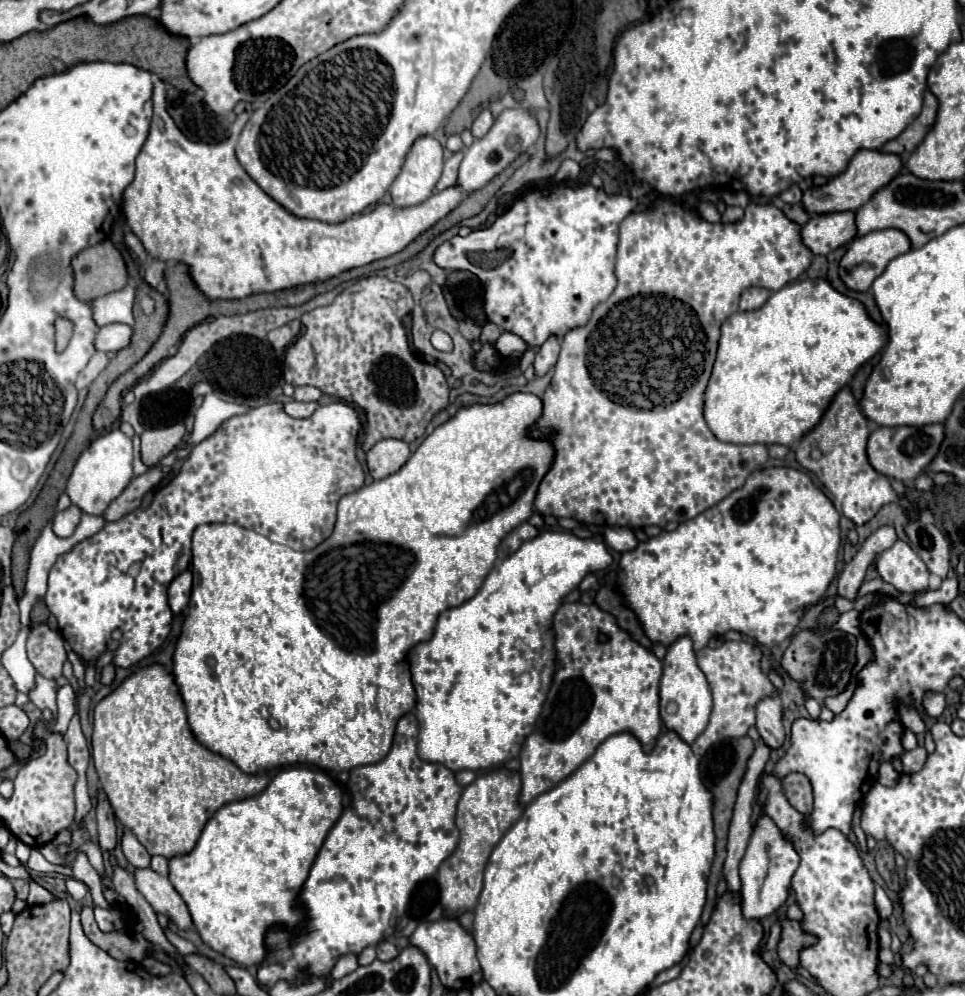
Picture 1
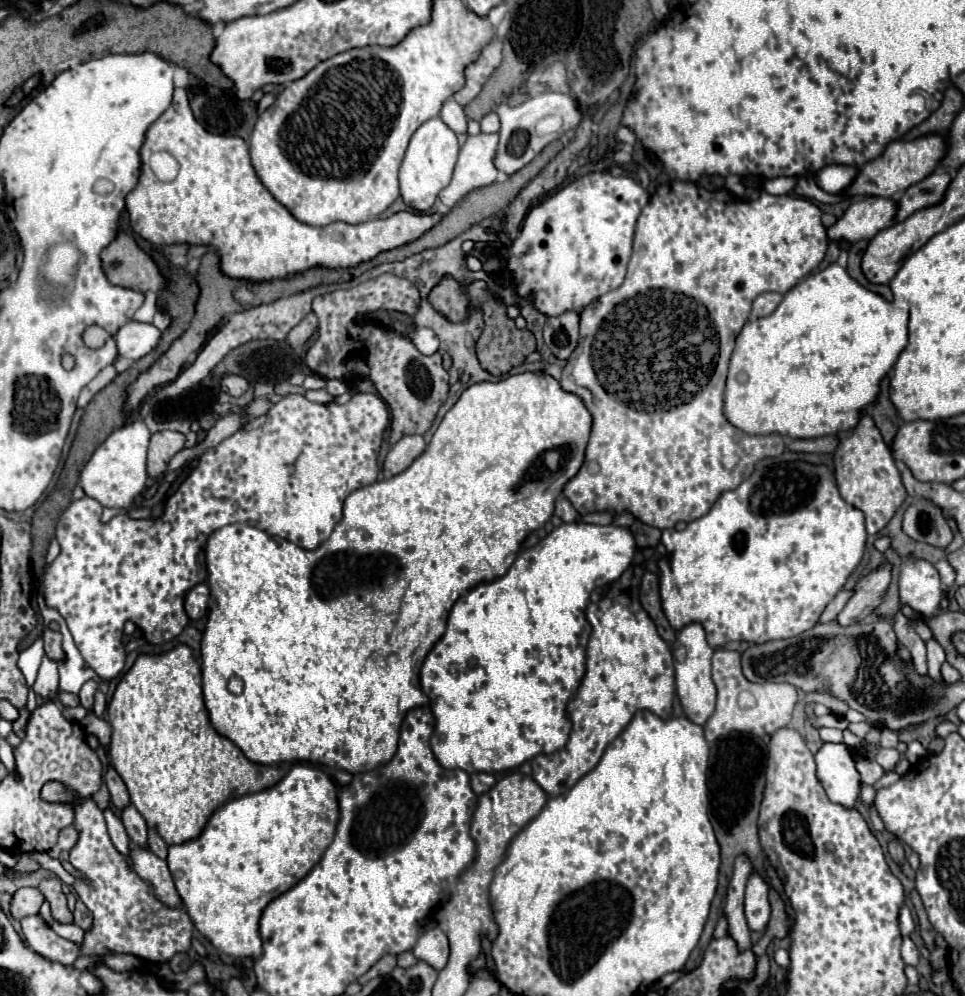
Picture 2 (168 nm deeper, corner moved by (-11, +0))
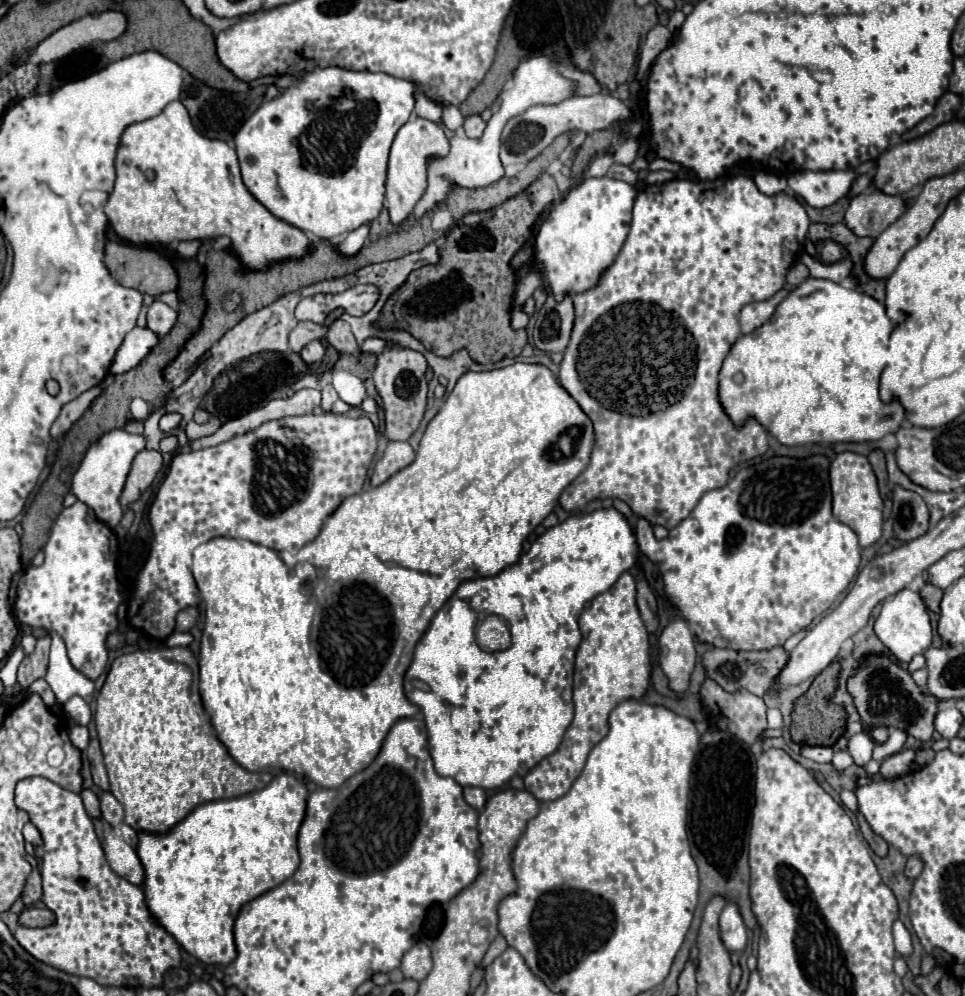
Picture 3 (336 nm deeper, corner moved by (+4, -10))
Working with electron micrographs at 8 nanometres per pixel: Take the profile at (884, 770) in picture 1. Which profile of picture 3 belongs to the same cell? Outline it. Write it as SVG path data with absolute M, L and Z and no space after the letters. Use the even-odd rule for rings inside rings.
M854 734L848 738L848 752L852 754L858 766L864 766L872 760L872 748L874 744L864 734Z

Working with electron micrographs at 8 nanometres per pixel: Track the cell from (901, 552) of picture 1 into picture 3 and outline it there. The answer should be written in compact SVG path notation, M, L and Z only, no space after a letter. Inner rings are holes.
M904 588L894 598L886 600L882 604L880 616L874 622L874 632L884 642L884 646L902 662L910 662L912 656L922 654L932 642L932 624L920 594L910 588Z

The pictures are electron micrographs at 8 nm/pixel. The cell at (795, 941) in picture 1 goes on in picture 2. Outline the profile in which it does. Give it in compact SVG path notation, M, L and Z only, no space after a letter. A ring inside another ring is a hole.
M729 734L717 742L713 742L711 746L711 768L709 768L709 792L711 792L711 824L717 836L717 842L721 846L721 868L719 868L719 886L717 886L717 894L715 900L711 904L711 914L709 920L705 924L705 930L701 934L701 940L697 944L697 950L693 954L693 958L701 956L703 950L707 948L707 944L711 942L713 936L713 928L717 924L717 920L721 918L723 912L723 898L725 898L725 890L729 884L729 878L733 874L733 862L737 856L745 854L751 864L753 870L757 874L761 874L765 878L765 882L769 884L769 902L771 902L771 920L767 924L767 936L769 938L783 938L787 936L791 922L787 922L787 914L785 914L785 904L779 898L779 894L773 890L769 876L765 874L765 866L763 866L763 850L759 846L759 836L757 836L757 816L759 816L759 806L763 800L763 790L765 790L765 762L767 762L767 748L763 744L761 738L749 736L749 734Z

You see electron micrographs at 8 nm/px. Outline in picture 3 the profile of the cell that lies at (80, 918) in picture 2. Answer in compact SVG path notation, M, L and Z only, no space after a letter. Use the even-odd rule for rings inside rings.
M24 908L18 918L18 924L28 928L44 928L52 924L52 920L56 918L52 916L52 912L48 912L48 908Z

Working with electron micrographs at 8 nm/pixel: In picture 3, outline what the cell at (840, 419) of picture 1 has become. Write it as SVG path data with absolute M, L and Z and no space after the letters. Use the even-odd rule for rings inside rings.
M842 452L830 464L830 488L832 488L832 512L834 516L850 526L862 548L874 544L882 536L882 512L884 502L880 498L878 482L872 472L872 466L864 454Z

